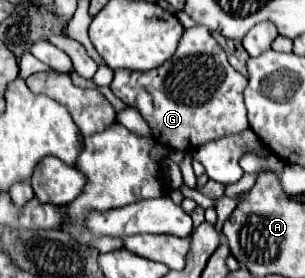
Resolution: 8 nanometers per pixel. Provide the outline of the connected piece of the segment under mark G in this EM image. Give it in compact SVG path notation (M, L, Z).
M206 27L186 29L174 57L158 69L146 73L130 73L126 69L114 71L110 89L118 99L134 101L134 107L150 125L156 143L168 149L192 151L198 149L198 145L248 129L242 99L246 77L232 69L226 61L226 53Z

